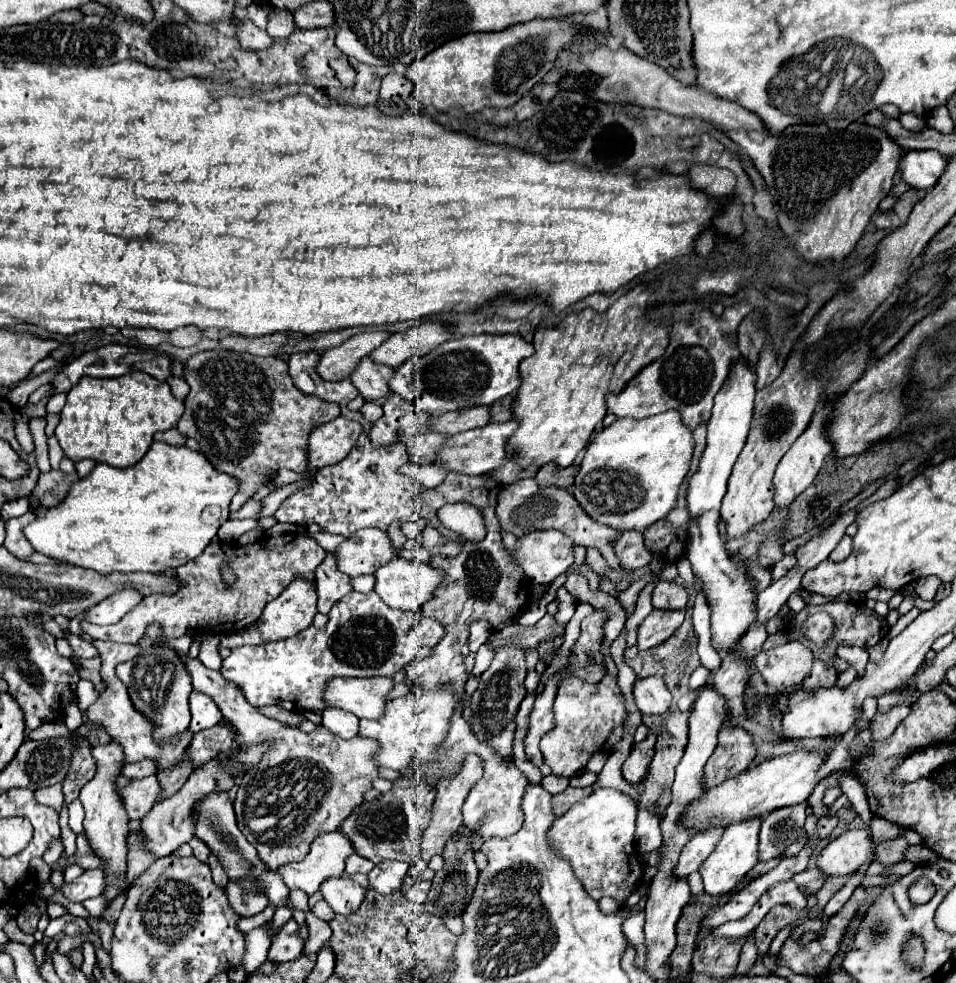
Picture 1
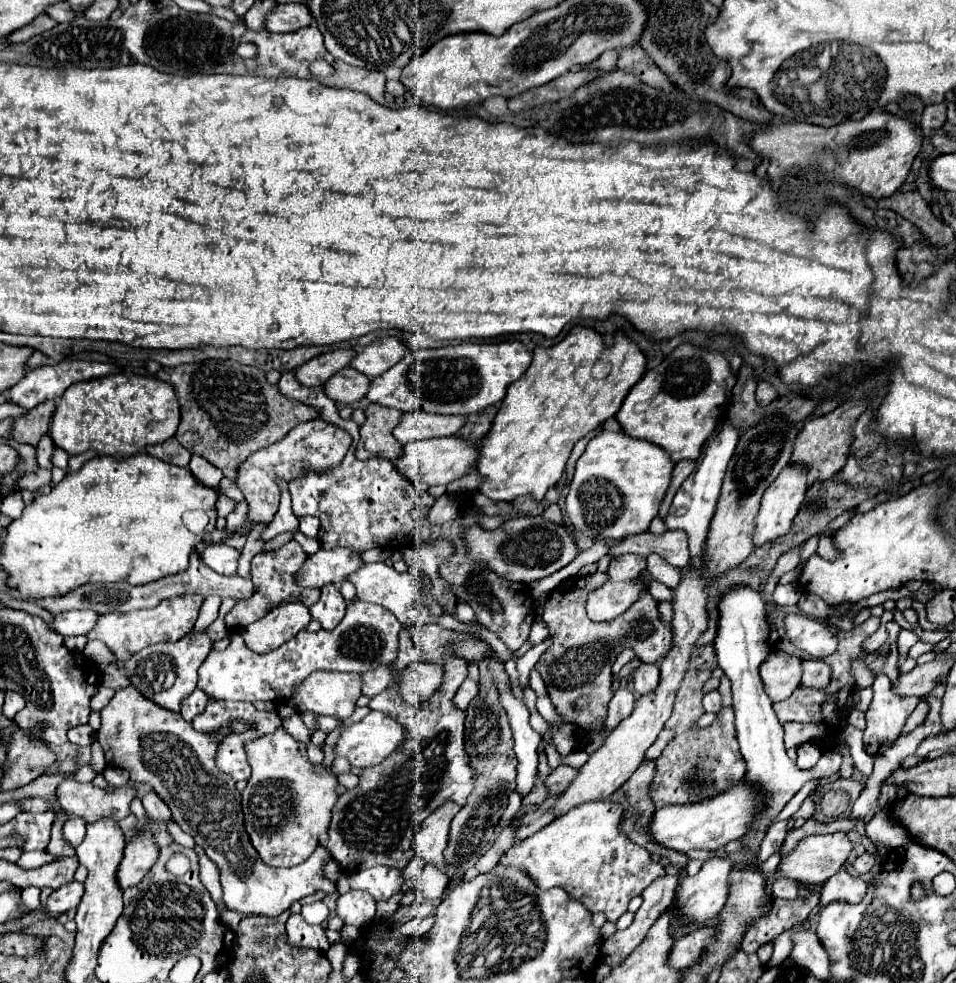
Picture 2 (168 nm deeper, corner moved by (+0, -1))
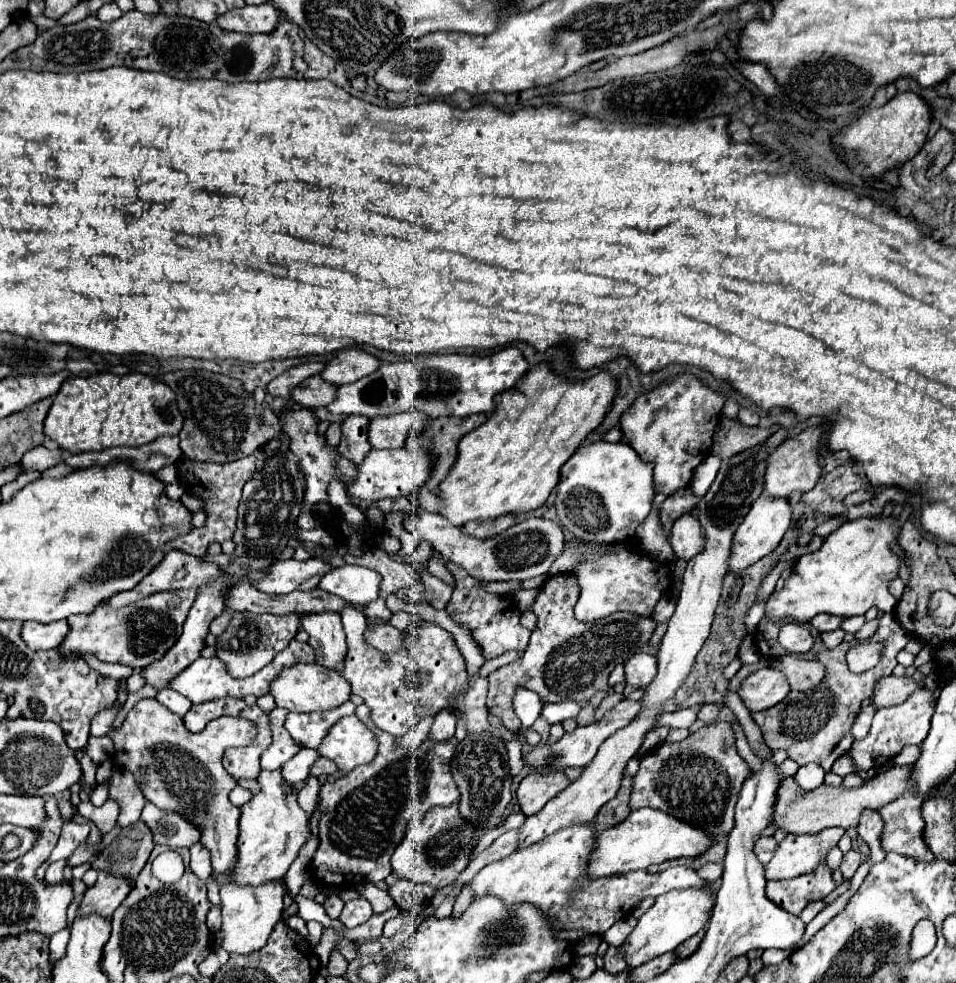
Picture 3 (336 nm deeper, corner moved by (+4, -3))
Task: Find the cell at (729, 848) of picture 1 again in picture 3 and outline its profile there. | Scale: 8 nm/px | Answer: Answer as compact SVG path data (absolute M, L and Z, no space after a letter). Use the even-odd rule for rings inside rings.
M695 889L669 891L667 895L657 897L655 905L645 915L641 915L637 927L629 933L625 943L619 947L625 963L629 967L639 967L653 957L659 957L667 951L673 951L677 945L681 945L683 941L693 937L701 927L707 925L711 907L713 907L713 895L709 889L703 889L703 891L695 891Z

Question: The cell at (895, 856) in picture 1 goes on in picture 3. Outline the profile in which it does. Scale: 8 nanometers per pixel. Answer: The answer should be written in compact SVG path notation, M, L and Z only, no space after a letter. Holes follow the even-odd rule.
M851 849L849 853L845 853L843 861L841 861L841 873L843 873L843 877L849 881L855 875L855 871L857 871L859 865L861 865L861 853L857 849Z

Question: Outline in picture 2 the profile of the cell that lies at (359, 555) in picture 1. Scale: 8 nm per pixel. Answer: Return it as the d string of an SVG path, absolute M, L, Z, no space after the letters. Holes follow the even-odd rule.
M337 547L337 549L319 549L315 555L311 555L303 569L299 571L299 585L303 587L323 587L325 583L343 583L349 579L351 573L363 567L361 553Z

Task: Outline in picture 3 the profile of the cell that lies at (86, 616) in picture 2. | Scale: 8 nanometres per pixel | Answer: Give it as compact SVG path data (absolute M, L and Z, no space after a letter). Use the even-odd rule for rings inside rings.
M67 621L59 623L23 623L21 627L21 639L31 651L47 651L55 649L61 641L63 635L67 635Z

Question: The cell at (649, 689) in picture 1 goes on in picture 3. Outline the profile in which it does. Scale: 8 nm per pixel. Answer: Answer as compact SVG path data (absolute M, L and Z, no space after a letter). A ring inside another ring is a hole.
M635 653L625 663L625 679L635 689L645 689L657 675L657 657L649 653Z

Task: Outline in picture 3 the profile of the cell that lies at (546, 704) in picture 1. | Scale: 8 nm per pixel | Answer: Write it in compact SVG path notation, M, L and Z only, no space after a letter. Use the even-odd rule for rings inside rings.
M563 573L563 575L553 575L549 577L541 589L537 591L537 597L531 605L531 611L537 615L537 625L531 633L531 641L527 651L515 659L513 663L499 667L497 671L493 671L487 679L489 679L489 695L487 695L487 709L501 719L503 725L512 731L519 731L521 722L513 709L513 697L517 687L525 687L539 695L545 703L561 703L565 699L573 699L581 705L581 713L577 717L577 723L583 727L587 723L593 723L593 713L595 709L589 705L589 699L595 691L607 691L607 677L613 671L615 665L627 661L633 653L637 653L641 647L645 647L655 631L655 621L653 619L645 619L645 617L637 617L631 613L613 613L605 619L593 621L593 623L581 623L575 619L573 615L573 607L577 603L579 597L579 585L577 585L577 577L573 577L573 573Z

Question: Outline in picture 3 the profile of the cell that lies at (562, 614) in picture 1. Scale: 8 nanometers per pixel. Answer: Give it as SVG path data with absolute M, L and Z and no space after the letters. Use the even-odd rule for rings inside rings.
M519 689L513 699L513 707L515 707L517 717L521 719L521 729L529 729L535 723L535 719L541 715L543 703L537 693L527 691L527 689Z

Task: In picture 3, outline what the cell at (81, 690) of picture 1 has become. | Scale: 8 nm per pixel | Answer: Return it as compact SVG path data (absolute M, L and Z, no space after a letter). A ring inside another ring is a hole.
M89 737L87 753L99 765L99 763L111 759L111 755L115 753L115 747L113 747L113 741L109 737Z

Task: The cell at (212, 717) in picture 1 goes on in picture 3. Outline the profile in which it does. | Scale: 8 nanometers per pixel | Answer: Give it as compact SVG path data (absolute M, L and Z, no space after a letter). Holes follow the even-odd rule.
M169 687L161 689L155 699L157 699L161 705L165 705L171 713L175 713L175 715L179 715L179 717L185 717L185 713L191 709L191 701L183 699L183 695L171 691Z

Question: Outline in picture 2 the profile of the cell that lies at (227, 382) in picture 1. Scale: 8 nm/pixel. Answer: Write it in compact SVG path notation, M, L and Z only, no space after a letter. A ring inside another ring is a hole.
M207 359L201 363L165 367L157 377L175 387L181 405L181 423L175 439L193 455L201 455L211 465L219 467L233 483L239 465L249 455L281 441L295 425L321 415L317 407L301 405L285 397L277 385L267 381L261 369L231 359Z

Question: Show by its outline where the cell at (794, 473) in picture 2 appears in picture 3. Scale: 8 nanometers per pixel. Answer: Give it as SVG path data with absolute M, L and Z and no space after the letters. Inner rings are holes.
M759 497L735 531L729 557L729 573L739 573L757 563L759 559L763 559L765 555L769 555L783 539L785 531L789 529L789 523L791 523L791 505L787 503L787 499Z

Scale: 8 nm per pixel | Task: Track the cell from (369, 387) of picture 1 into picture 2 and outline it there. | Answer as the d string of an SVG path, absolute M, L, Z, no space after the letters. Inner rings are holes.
M345 367L339 373L335 373L331 381L327 381L325 393L335 403L351 405L351 403L359 403L367 395L369 385L371 385L371 379L367 375L355 371L353 367Z

